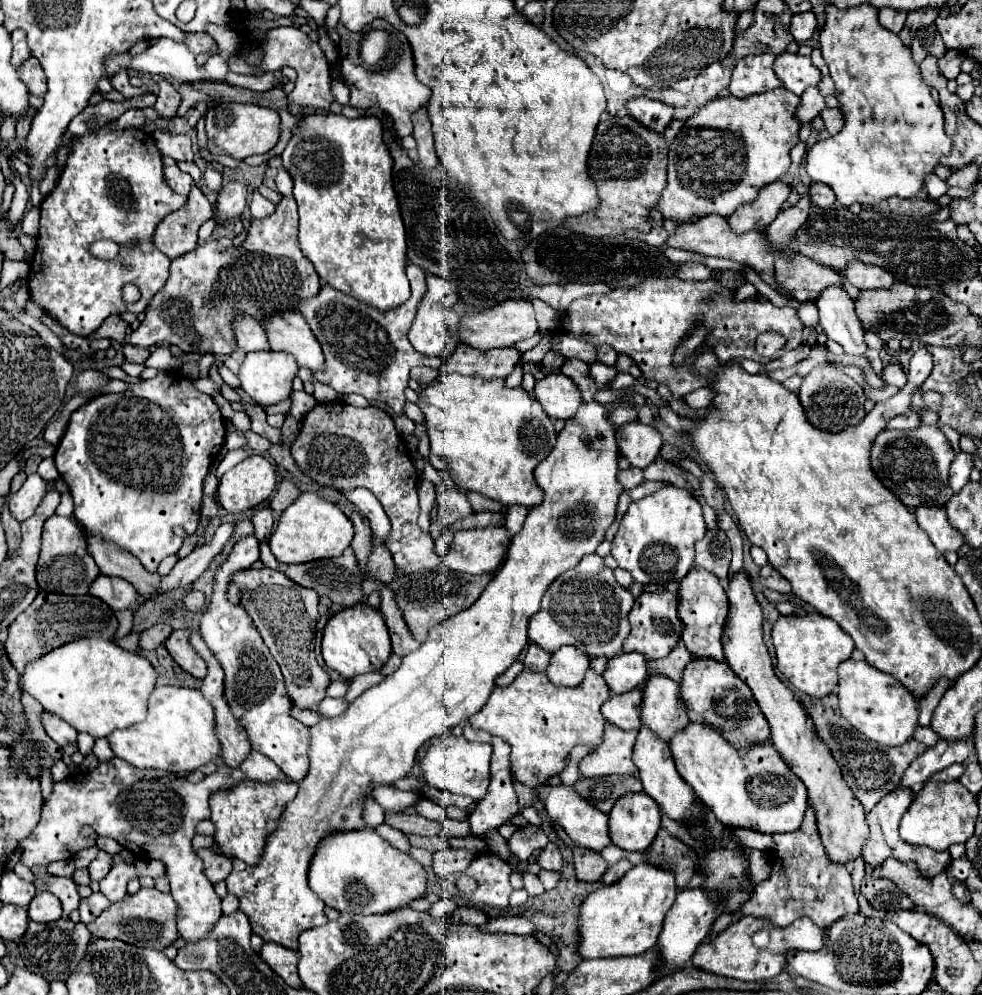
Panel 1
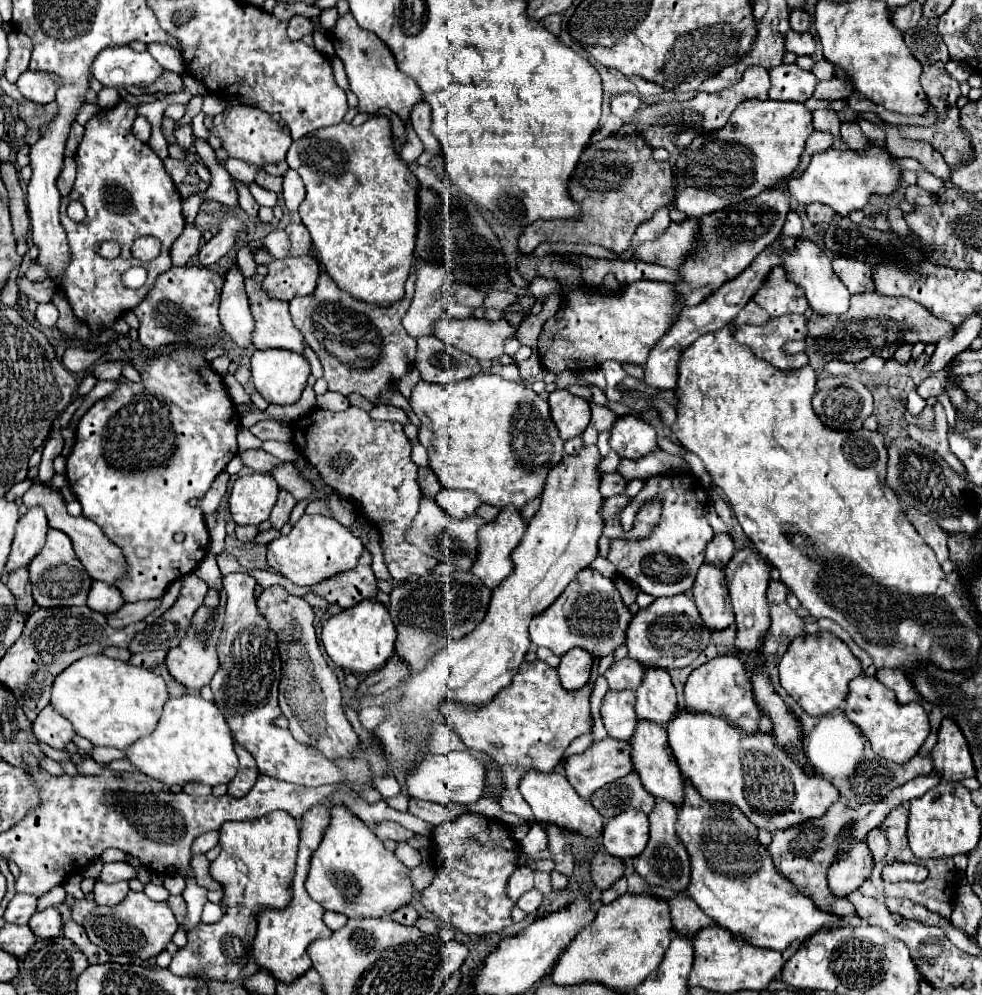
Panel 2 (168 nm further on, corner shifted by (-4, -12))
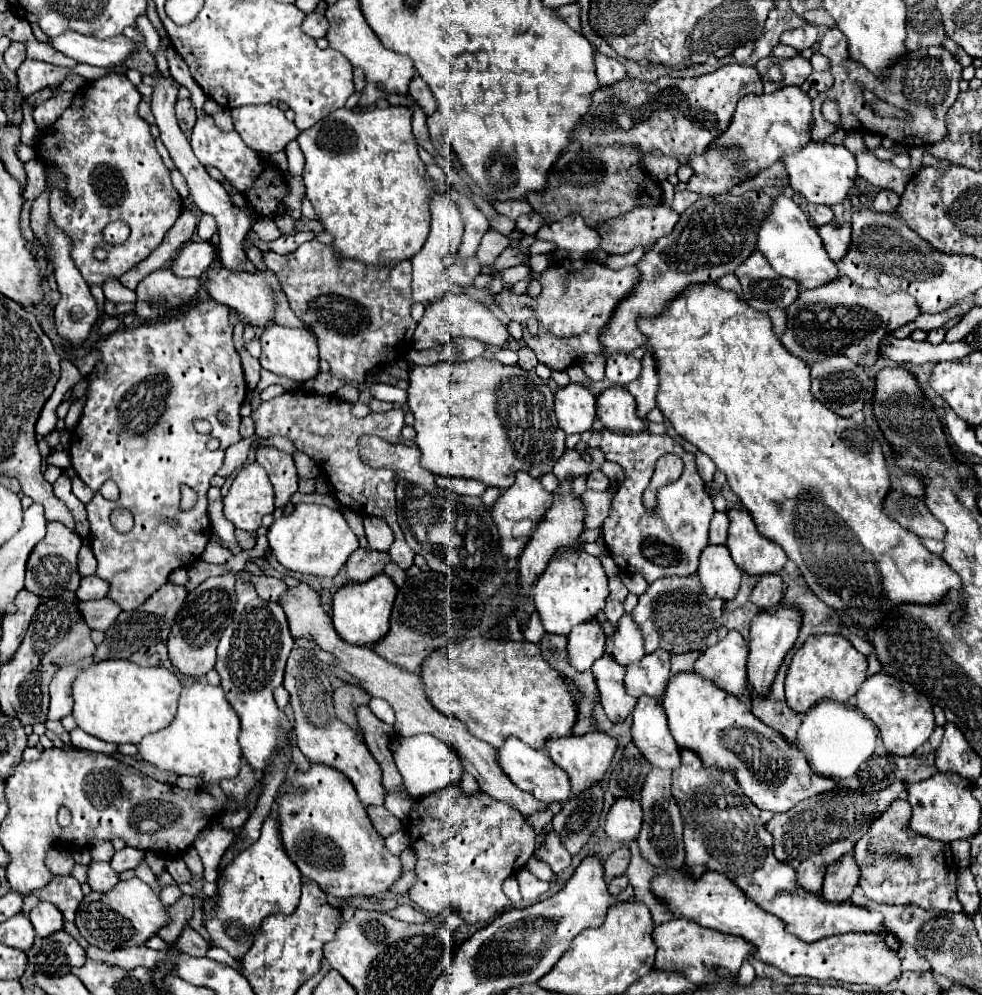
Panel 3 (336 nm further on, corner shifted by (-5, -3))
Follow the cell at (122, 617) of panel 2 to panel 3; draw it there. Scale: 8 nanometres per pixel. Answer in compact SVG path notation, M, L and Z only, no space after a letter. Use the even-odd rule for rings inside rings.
M102 599L102 601L80 601L78 603L78 611L82 611L82 617L86 619L86 625L92 629L100 629L106 631L118 617L120 607L110 601L110 599Z

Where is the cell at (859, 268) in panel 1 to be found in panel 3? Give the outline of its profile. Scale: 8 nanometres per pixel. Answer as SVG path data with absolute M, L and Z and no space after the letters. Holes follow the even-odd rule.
M842 223L842 225L824 225L818 229L820 237L824 241L824 247L830 255L832 261L840 261L846 255L846 249L850 245L850 223Z

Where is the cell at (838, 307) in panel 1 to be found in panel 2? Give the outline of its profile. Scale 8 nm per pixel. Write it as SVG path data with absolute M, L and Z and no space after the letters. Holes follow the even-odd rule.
M795 212L787 214L785 226L783 226L781 234L799 238L795 250L781 252L781 258L785 260L783 268L787 270L789 280L793 280L795 284L799 284L805 290L805 296L807 296L813 312L817 312L821 316L839 316L839 314L845 314L845 310L849 310L849 298L851 298L851 294L845 288L845 284L841 284L841 280L837 280L837 274L833 272L831 260L825 256L825 252L819 246L815 246L813 242L805 240L803 228L801 228L801 220L799 220L799 216Z

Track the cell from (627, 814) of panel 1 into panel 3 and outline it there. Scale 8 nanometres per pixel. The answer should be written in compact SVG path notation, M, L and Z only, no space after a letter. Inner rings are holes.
M616 799L606 815L606 835L612 841L628 843L638 837L642 825L642 807L636 799Z

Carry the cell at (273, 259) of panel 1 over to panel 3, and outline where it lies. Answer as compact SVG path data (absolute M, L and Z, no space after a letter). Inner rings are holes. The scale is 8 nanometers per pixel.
M168 267L158 269L140 281L136 289L136 313L148 321L166 317L194 299L198 287L198 279L180 279Z

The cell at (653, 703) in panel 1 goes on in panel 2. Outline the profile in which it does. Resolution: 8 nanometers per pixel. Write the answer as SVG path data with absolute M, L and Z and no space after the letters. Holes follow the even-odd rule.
M649 668L645 672L643 684L637 688L635 712L639 720L649 720L663 728L667 728L677 718L679 704L667 670Z

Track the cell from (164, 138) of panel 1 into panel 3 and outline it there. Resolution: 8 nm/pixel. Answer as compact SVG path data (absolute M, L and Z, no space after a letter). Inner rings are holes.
M178 99L176 101L176 117L182 131L190 131L196 123L196 109L190 99Z

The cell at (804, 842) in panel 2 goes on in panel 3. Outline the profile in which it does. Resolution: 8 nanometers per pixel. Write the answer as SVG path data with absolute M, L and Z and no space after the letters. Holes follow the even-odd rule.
M898 781L882 791L872 791L870 795L854 795L852 789L838 787L830 793L822 793L810 799L804 799L794 809L786 813L776 813L770 823L766 823L768 833L774 837L774 847L780 851L790 851L786 847L798 847L792 849L792 853L780 853L780 861L790 865L796 871L798 885L806 887L808 891L820 895L822 881L826 867L840 859L842 855L850 853L854 849L854 843L868 831L874 819L882 815L894 799L900 797L900 793L906 791L906 783ZM862 799L862 801L860 801ZM870 799L870 803L866 803Z

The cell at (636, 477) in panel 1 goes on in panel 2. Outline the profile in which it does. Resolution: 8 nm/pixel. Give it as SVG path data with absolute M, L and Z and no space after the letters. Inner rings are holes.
M603 474L601 476L601 494L605 496L605 498L609 498L609 496L617 496L617 494L623 494L625 492L625 488L627 488L627 478L623 478L621 474Z

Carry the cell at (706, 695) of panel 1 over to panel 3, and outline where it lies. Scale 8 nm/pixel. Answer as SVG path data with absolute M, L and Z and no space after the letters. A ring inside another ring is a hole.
M728 631L714 647L708 647L696 661L694 673L714 681L724 691L744 697L748 693L746 681L748 643L738 631Z

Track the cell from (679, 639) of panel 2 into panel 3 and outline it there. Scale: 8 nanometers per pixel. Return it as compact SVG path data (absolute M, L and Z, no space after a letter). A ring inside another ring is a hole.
M664 577L648 585L644 595L638 597L638 605L632 611L634 621L642 627L644 649L652 653L654 649L666 649L668 653L686 653L686 651L704 651L718 643L718 629L722 625L720 617L724 611L724 601L714 597L710 599L702 591L698 577Z

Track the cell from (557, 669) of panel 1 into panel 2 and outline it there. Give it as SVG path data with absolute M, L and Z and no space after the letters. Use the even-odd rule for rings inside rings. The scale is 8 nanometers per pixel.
M581 648L569 650L569 652L561 658L561 664L559 664L559 668L557 668L561 686L563 686L565 690L583 688L583 686L589 682L591 666L593 666L593 658L589 656L589 652L581 650Z

